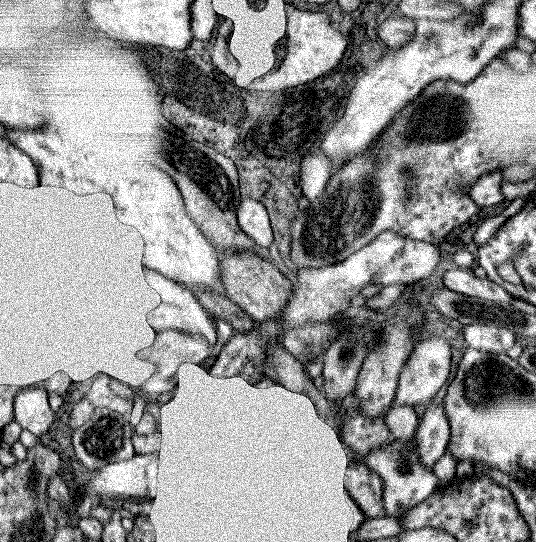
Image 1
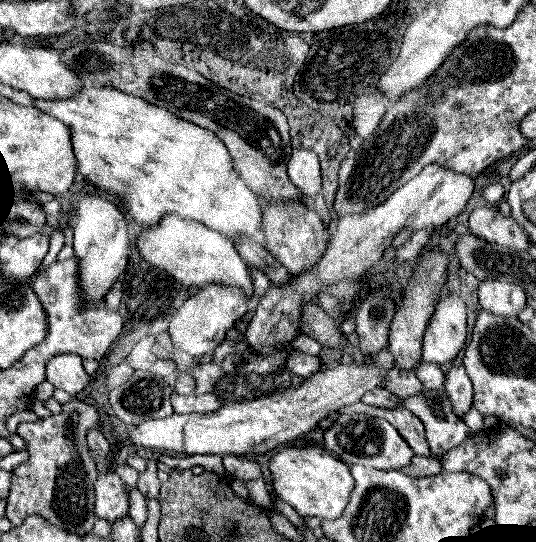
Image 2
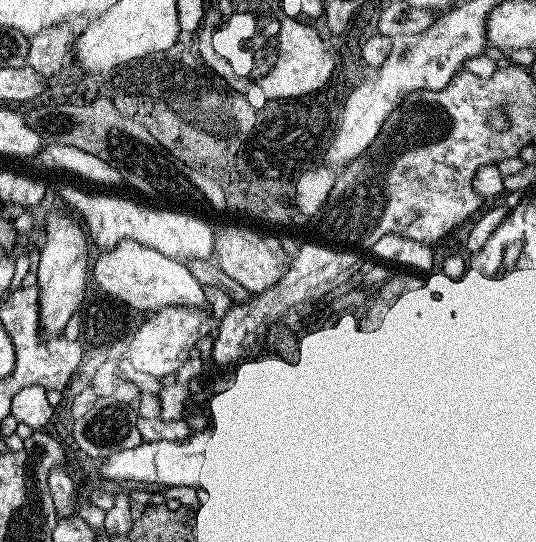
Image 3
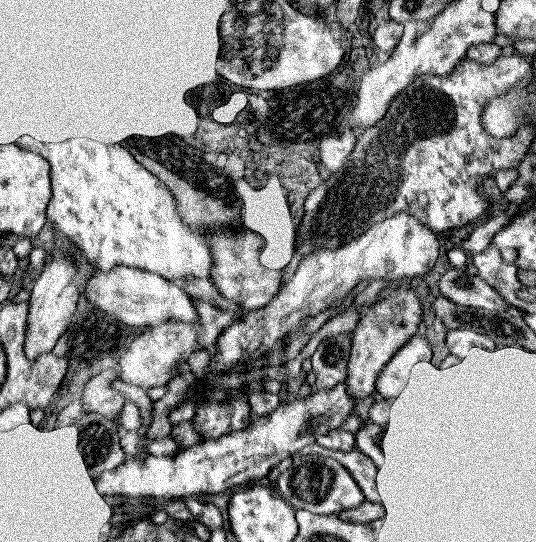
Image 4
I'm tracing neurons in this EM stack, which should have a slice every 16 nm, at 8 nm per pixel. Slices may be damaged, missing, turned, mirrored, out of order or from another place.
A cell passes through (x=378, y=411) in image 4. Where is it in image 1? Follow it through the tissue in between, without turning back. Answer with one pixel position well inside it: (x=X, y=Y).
(x=404, y=423)

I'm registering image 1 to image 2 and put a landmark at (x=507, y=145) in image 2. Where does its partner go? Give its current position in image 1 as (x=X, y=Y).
(x=462, y=212)

